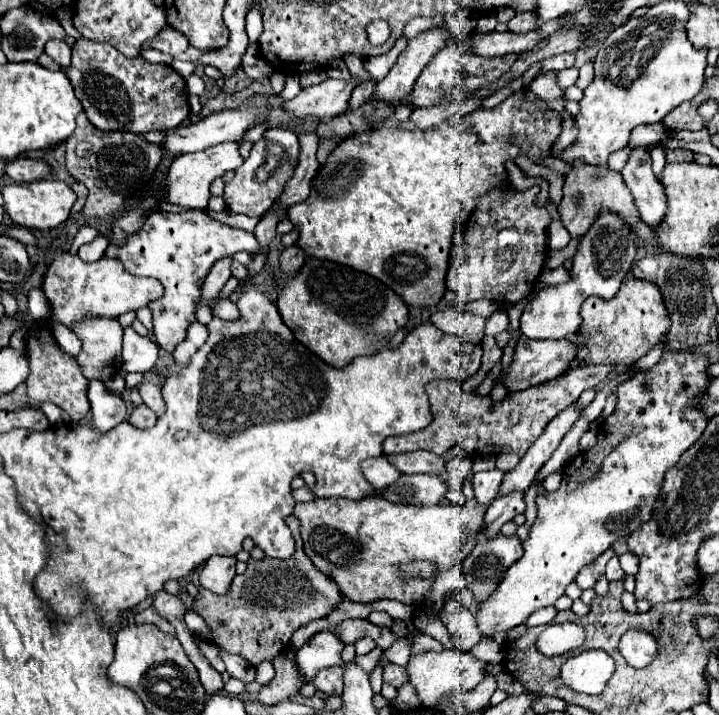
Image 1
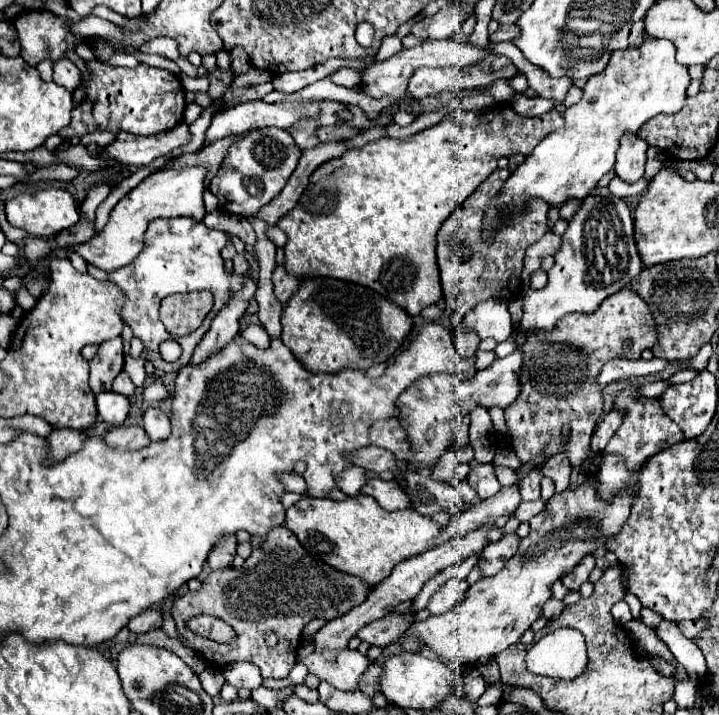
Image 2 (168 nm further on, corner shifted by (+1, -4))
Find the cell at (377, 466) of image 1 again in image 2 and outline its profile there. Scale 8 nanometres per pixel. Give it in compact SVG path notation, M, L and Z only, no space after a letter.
M349 466L347 470L343 470L343 474L339 474L337 478L337 488L341 488L347 496L355 496L359 494L359 490L363 488L363 484L369 480L367 470L361 466Z

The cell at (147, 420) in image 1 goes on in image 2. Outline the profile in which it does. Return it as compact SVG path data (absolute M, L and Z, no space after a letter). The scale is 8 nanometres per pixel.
M117 426L117 428L111 428L105 434L105 440L111 446L127 448L127 450L139 450L141 446L149 446L149 442L151 442L145 428L141 428L141 426Z

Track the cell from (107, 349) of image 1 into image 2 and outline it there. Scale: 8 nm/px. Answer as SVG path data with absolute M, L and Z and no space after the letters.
M118 336L99 344L97 354L89 360L89 384L95 394L111 390L115 376L123 370L123 339Z

